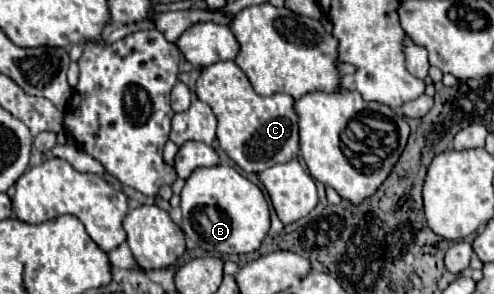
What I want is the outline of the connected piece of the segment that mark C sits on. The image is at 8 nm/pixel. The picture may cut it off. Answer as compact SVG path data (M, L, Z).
M217 62L201 70L197 78L195 94L201 102L209 104L213 114L219 120L217 126L217 140L221 150L245 172L263 172L275 164L289 162L299 152L299 130L297 130L297 114L295 114L295 100L287 94L273 94L273 96L259 96L255 94L249 78L235 62Z

